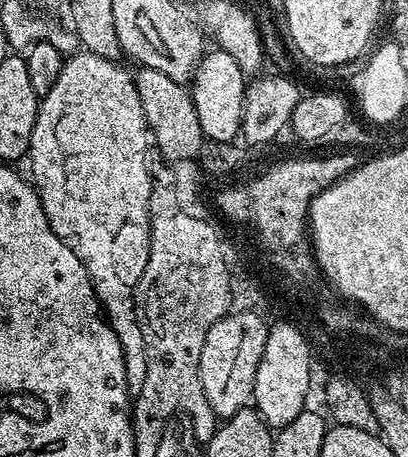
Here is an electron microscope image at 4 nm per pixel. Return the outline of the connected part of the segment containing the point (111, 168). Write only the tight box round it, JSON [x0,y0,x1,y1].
[29,50,152,388]

